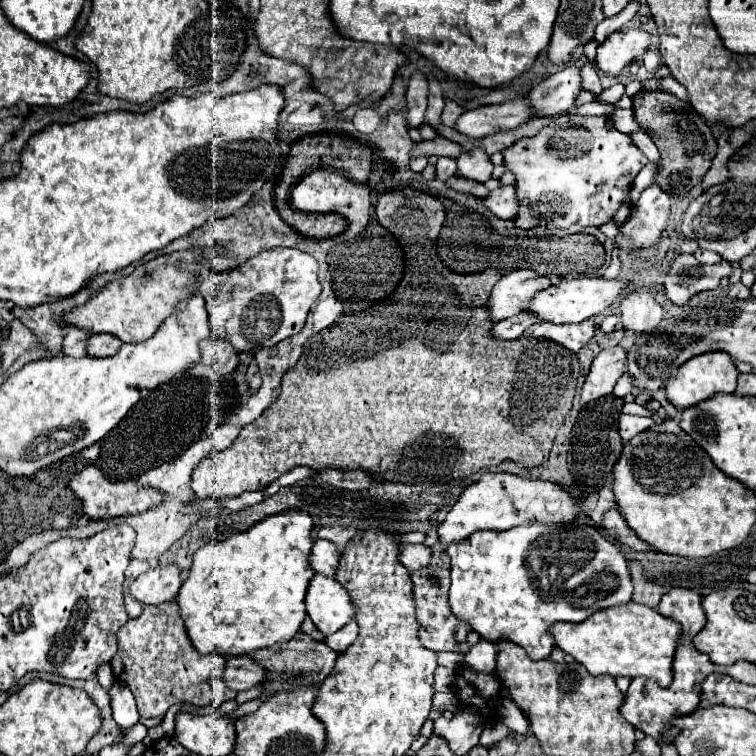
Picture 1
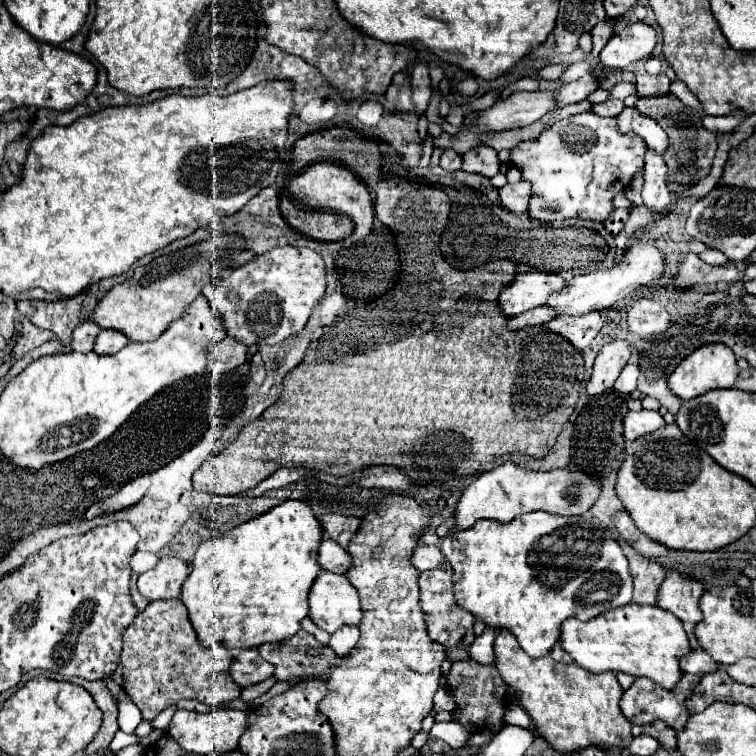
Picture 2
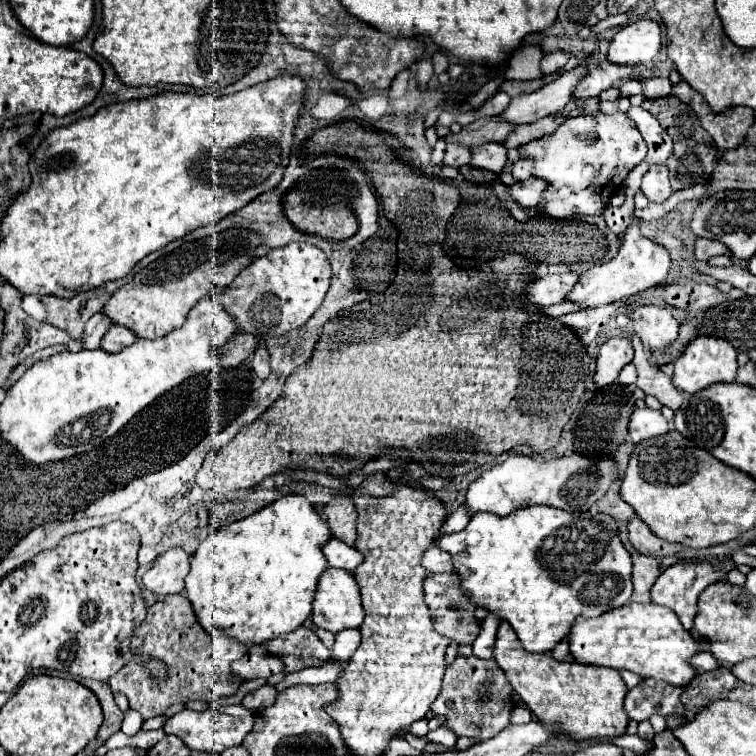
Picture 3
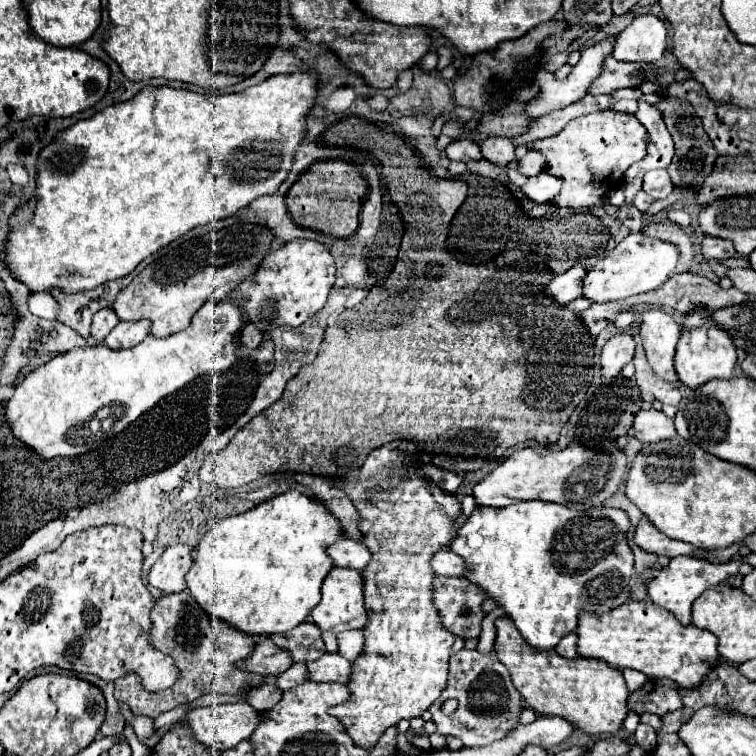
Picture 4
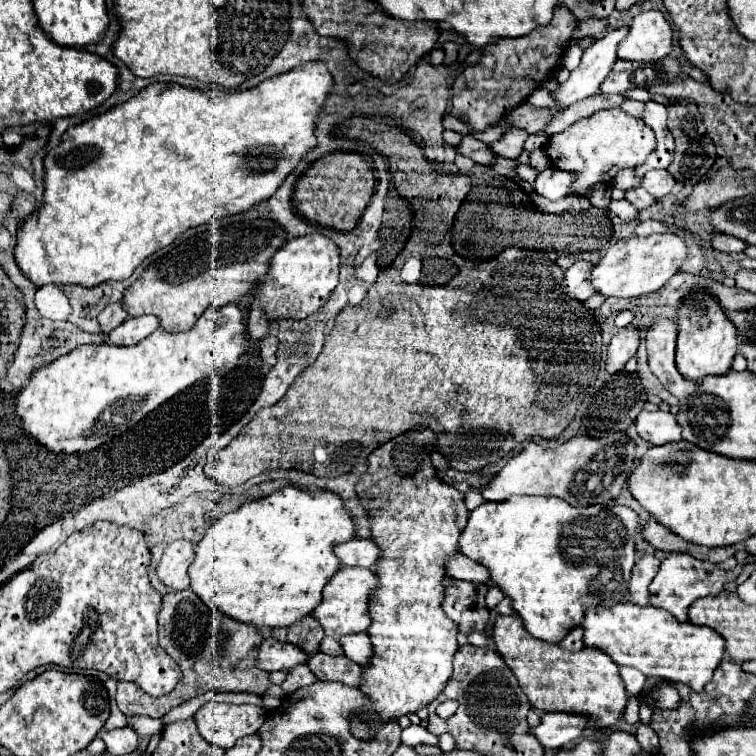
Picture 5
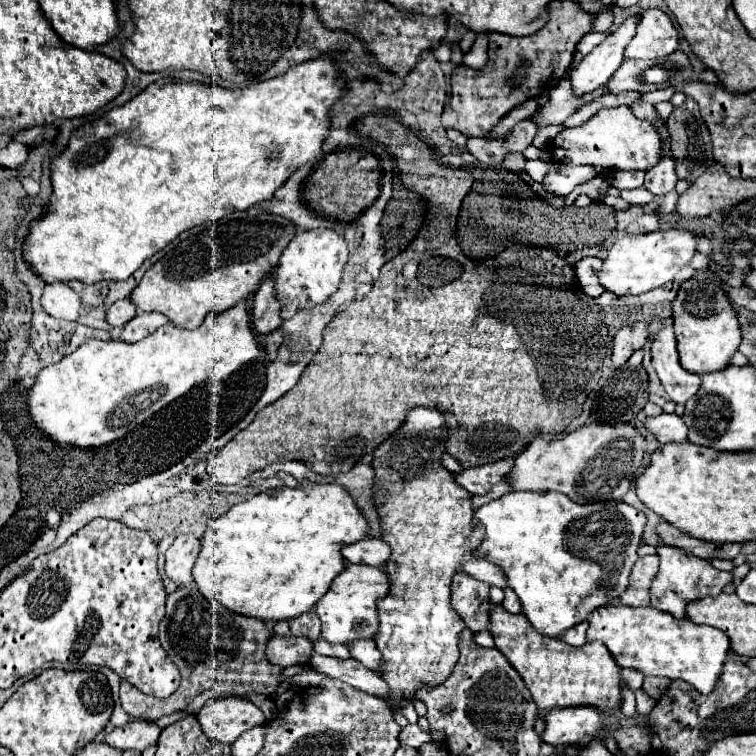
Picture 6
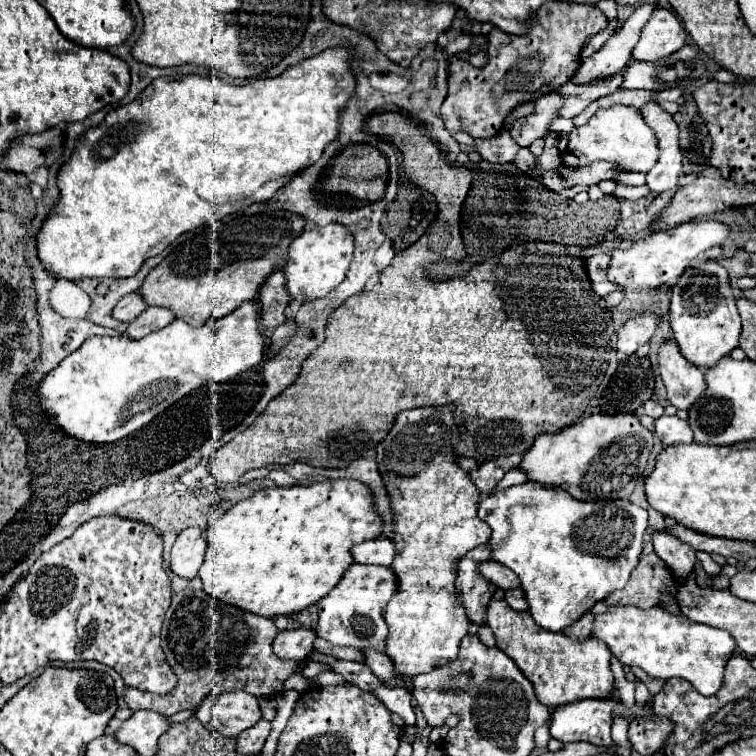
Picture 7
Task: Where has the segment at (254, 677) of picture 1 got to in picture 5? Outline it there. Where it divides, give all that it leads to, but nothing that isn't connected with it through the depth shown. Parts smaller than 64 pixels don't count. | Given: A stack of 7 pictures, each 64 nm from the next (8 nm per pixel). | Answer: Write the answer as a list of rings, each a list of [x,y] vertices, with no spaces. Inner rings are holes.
[[[266,638],[258,648],[258,668],[264,672],[290,670],[306,660],[308,658],[302,654],[302,650],[294,650],[294,646],[286,646],[274,638]]]

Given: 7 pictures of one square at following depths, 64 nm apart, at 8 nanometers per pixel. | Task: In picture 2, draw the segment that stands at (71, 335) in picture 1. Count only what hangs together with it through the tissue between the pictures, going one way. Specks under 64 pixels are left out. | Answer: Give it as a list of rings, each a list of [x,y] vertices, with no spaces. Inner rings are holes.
[[[82,322],[78,328],[74,328],[72,340],[70,340],[70,348],[72,352],[90,352],[94,346],[94,338],[98,336],[98,328],[92,322]]]

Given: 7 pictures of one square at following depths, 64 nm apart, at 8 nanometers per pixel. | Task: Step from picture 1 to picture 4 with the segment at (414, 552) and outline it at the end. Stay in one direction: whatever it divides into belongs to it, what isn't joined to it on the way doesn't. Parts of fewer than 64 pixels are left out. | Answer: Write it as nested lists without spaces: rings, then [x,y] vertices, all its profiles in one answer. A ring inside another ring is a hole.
[[[438,550],[436,554],[432,554],[432,570],[438,576],[458,576],[462,578],[462,560],[458,560],[456,554],[452,554],[450,550]]]

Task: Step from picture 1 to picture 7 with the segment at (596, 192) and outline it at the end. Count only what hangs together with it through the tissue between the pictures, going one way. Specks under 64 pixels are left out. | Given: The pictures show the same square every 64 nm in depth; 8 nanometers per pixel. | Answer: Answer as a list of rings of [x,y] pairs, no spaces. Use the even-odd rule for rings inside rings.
[[[612,106],[606,110],[598,110],[588,120],[588,124],[574,128],[566,134],[566,138],[566,152],[586,162],[606,160],[628,172],[648,172],[658,160],[658,140],[644,122],[640,110],[632,106]]]

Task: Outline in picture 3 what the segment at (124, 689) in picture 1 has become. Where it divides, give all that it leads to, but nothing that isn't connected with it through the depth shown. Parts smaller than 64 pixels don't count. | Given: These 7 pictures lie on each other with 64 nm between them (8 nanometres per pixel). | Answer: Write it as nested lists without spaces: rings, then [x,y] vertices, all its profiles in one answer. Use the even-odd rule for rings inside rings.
[[[128,708],[128,710],[124,712],[124,720],[122,720],[122,732],[124,732],[124,734],[136,734],[136,732],[140,730],[142,722],[144,722],[144,720],[142,720],[140,712],[136,712],[136,710]]]

